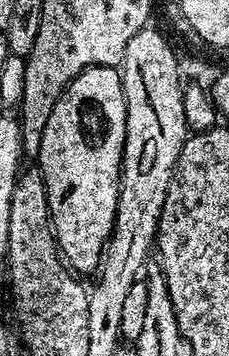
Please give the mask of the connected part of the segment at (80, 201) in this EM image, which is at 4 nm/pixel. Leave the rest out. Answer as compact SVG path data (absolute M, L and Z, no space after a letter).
M91 66L79 73L72 82L67 83L63 93L59 96L57 104L53 104L53 112L49 112L49 124L45 124L45 132L41 136L41 148L37 155L37 169L43 176L43 183L47 189L47 206L51 209L51 222L55 232L55 238L62 255L76 271L91 270L100 265L105 254L105 247L115 228L115 214L119 211L121 191L121 171L123 167L123 145L127 135L127 105L125 104L125 92L123 91L123 79L120 71L113 66Z

